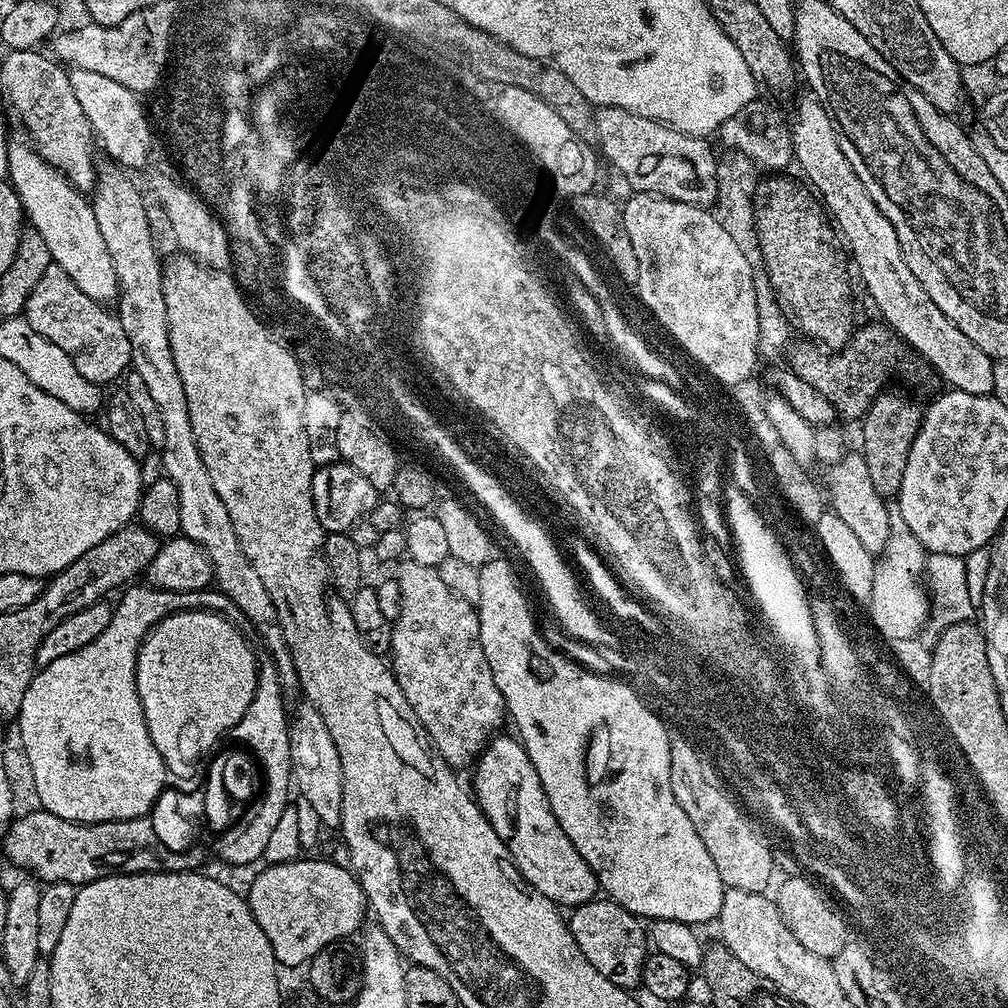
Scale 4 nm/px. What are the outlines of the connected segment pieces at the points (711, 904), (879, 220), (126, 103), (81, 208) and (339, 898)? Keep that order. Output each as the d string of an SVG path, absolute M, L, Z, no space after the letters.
M493 558L480 565L478 578L478 611L480 613L480 641L486 654L486 662L490 662L490 670L494 674L494 682L498 682L498 690L502 690L502 698L506 705L507 715L516 723L515 735L524 745L530 762L534 762L534 770L538 770L538 778L542 782L542 790L546 790L546 798L550 802L550 810L554 810L554 818L558 818L558 826L566 830L566 838L574 842L574 850L586 858L586 866L594 870L597 885L607 899L621 904L628 912L643 918L645 921L673 920L683 924L701 926L719 917L724 897L724 883L718 878L718 870L710 858L706 846L702 846L702 838L698 838L698 830L694 830L690 818L686 818L686 810L678 806L674 798L674 790L670 786L670 742L668 741L665 721L652 712L645 704L638 704L636 696L628 692L628 688L620 688L620 684L608 684L608 680L599 677L599 671L587 672L579 668L572 660L567 660L560 652L555 652L542 637L536 633L536 620L528 609L528 600L520 589L520 580L516 572L504 560Z
M804 90L798 96L795 97L796 121L791 121L790 124L795 163L800 163L809 180L807 183L818 193L827 215L834 221L850 253L855 271L856 268L860 271L860 280L864 283L865 290L872 295L877 310L884 315L881 316L883 323L941 381L945 380L949 389L979 396L989 395L994 386L994 370L997 367L992 357L978 350L978 346L974 346L974 342L970 342L970 338L966 338L966 334L962 334L962 330L958 330L958 326L954 326L954 322L950 322L950 318L946 318L946 314L942 314L942 310L934 306L934 298L930 298L930 294L922 290L922 282L918 282L918 278L910 274L910 266L906 266L906 258L900 249L898 234L894 226L890 226L890 218L886 218L886 214L878 210L874 198L866 194L862 178L854 174L850 158L842 154L842 146L838 146L838 134L834 134L834 126L830 118L826 118L822 102L818 102L811 90Z
M71 69L68 81L74 98L78 100L78 106L82 108L82 114L86 114L99 147L101 144L105 152L116 159L113 161L125 170L142 167L152 152L154 125L145 105L144 108L140 105L141 97L118 82L106 78L106 74L94 74L94 70Z
M16 140L9 143L7 179L20 198L23 213L30 216L29 225L46 242L53 263L59 265L88 298L103 304L113 301L119 295L117 278L91 203L65 180L63 173L45 163L31 145L24 144Z
M297 858L284 864L268 864L261 867L246 897L248 909L254 914L254 922L262 926L262 934L266 934L270 942L270 950L274 950L277 965L296 968L307 965L309 960L335 940L352 938L361 931L365 923L366 901L360 882L343 863L335 864L332 860L304 860Z

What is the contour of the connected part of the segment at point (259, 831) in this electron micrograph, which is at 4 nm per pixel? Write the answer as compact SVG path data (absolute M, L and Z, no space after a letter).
M259 677L259 688L256 691L256 696L253 698L253 702L248 710L243 714L241 720L237 722L234 729L234 736L237 736L239 743L244 746L250 746L250 751L253 756L256 757L261 769L262 769L262 795L257 799L256 805L253 806L251 814L246 817L246 822L235 824L234 827L225 830L219 837L220 840L220 852L218 852L219 859L224 860L226 863L242 863L242 864L256 864L257 861L263 857L266 850L266 842L270 839L270 834L274 832L274 826L278 825L278 820L282 818L283 811L290 805L290 798L288 798L288 788L290 792L290 785L293 783L292 779L292 763L290 762L290 738L286 735L286 712L284 716L284 696L286 696L285 689L278 686L277 681L271 677Z

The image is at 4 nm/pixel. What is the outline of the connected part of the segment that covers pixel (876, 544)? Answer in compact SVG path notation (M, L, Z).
M856 450L849 451L844 459L829 467L826 474L826 500L831 511L836 512L838 518L842 518L850 526L851 532L855 533L868 552L883 553L892 533L894 520L893 517L888 517L885 497L880 496L878 490L874 490L874 482L870 482L870 469L867 468L863 455Z

